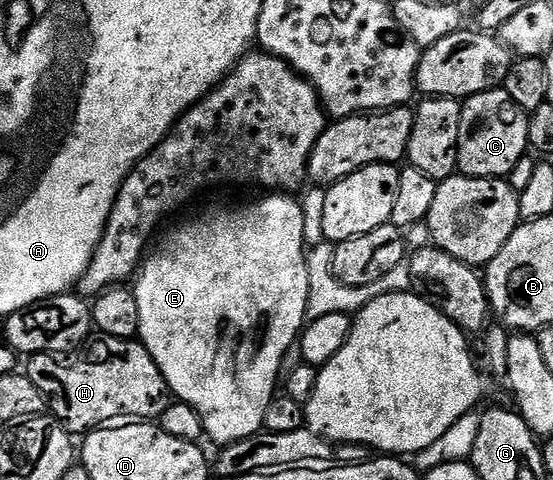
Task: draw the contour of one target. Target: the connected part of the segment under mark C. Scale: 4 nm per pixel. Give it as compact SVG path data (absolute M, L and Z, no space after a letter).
M504 87L486 89L465 98L460 115L457 172L463 177L509 178L516 163L520 163L530 149L529 122L527 110L520 108Z

